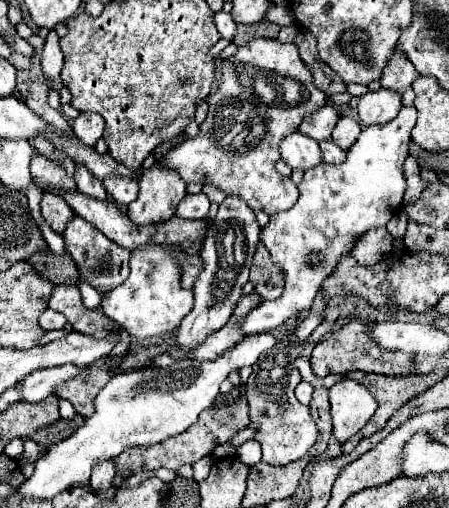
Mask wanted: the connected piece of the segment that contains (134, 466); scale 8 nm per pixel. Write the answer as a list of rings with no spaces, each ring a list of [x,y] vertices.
[[[241,398],[235,400],[229,406],[213,406],[201,412],[197,424],[187,428],[181,436],[175,436],[173,440],[165,440],[165,444],[157,444],[153,448],[135,447],[115,458],[115,467],[118,474],[131,476],[135,472],[145,472],[145,470],[157,470],[161,466],[177,472],[185,464],[195,464],[203,456],[209,456],[219,444],[231,440],[239,430],[243,430],[249,424],[249,406]]]

